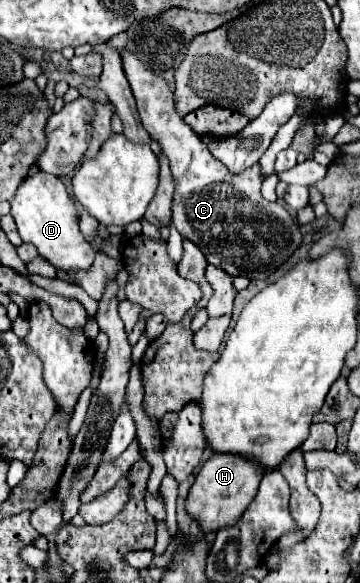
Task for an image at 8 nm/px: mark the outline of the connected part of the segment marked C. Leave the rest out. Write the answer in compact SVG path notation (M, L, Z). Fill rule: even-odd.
M121 50L121 62L137 100L141 124L149 136L159 142L171 164L175 180L175 228L201 248L209 264L221 266L229 276L247 276L251 280L267 278L271 270L279 268L299 248L301 232L291 214L281 204L263 200L259 192L259 164L247 168L241 174L231 174L225 164L213 158L203 138L197 136L175 112L169 84L155 72L147 70L129 50Z

